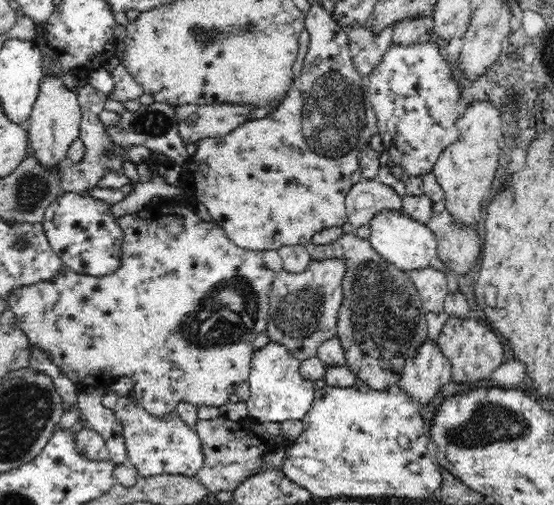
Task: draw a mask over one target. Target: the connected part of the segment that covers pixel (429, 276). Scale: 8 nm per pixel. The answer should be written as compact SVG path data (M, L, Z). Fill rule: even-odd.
M431 267L421 268L420 271L409 271L409 277L418 289L424 311L442 313L448 292L446 275L443 271Z

